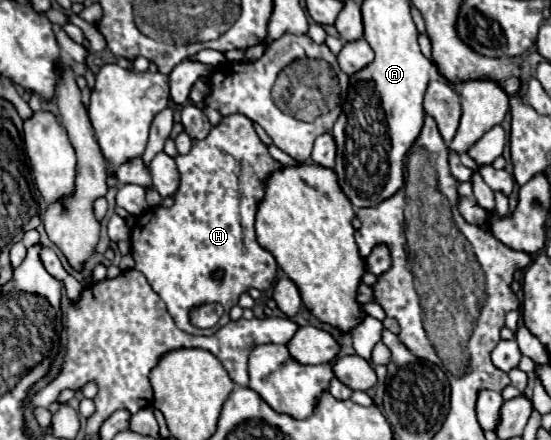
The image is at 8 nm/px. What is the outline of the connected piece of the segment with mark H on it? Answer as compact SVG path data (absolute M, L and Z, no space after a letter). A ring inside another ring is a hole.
M245 115L223 117L219 125L211 127L205 139L201 141L193 139L191 151L187 155L177 155L175 163L181 173L181 185L179 185L179 191L175 193L175 205L171 209L153 207L145 211L143 217L139 215L135 219L135 225L131 231L135 269L139 269L147 277L153 291L165 301L171 317L175 319L181 331L191 335L213 335L219 327L229 323L227 311L237 303L241 293L249 291L251 287L265 291L275 281L277 261L269 251L265 251L257 243L253 221L255 221L257 203L263 197L263 181L271 171L279 169L281 163L269 155L267 145L257 137L253 129L253 121L247 119ZM239 187L241 187L241 223L239 223ZM213 269L225 271L223 281L215 281L211 277ZM205 303L221 303L225 309L221 321L211 329L199 329L191 323L191 311Z

